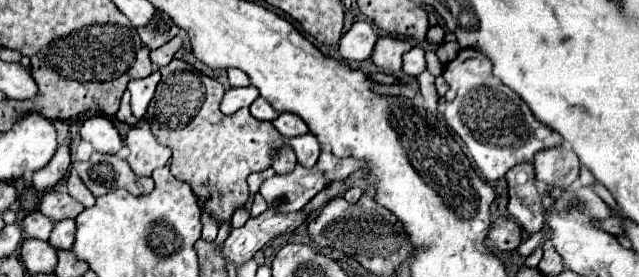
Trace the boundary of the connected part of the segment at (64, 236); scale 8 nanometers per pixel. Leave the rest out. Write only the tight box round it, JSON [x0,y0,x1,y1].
[49,220,75,250]

